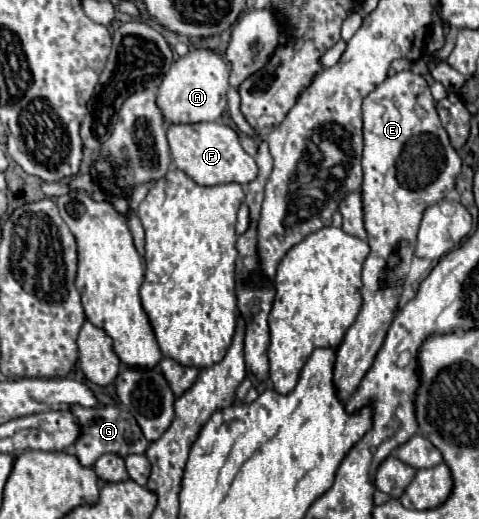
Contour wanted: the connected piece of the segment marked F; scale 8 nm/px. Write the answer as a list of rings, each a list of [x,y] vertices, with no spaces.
[[[222,121],[194,123],[194,125],[168,125],[168,145],[172,161],[178,169],[190,175],[198,185],[218,185],[218,183],[250,183],[258,167],[254,157],[250,157],[238,139],[236,129],[224,125]]]

